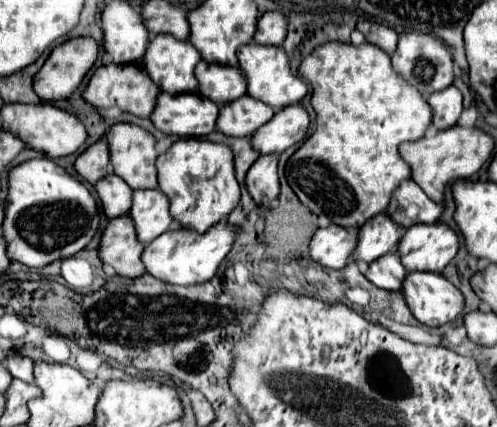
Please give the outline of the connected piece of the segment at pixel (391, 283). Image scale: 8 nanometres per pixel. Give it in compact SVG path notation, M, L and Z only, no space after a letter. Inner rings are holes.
M390 252L388 256L374 260L366 272L366 278L380 286L382 290L400 290L402 282L406 278L408 270L404 268L400 254L398 252Z

